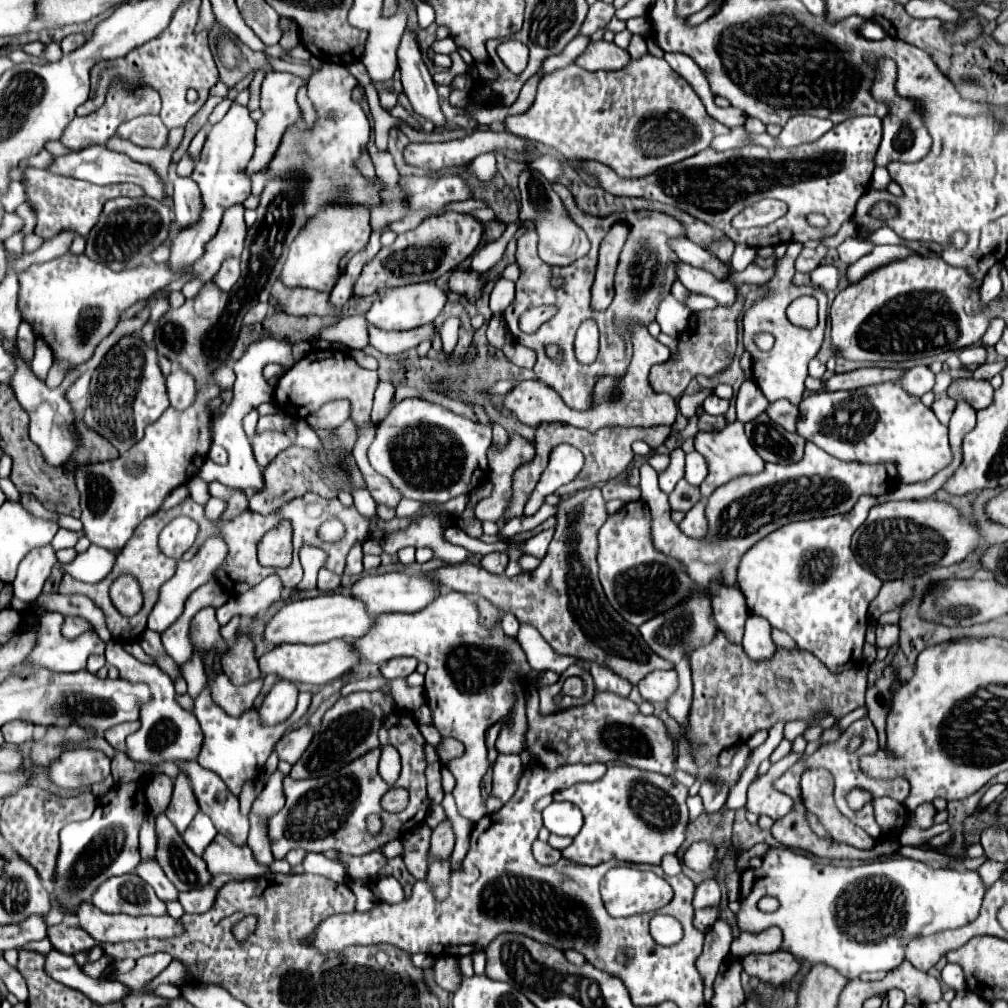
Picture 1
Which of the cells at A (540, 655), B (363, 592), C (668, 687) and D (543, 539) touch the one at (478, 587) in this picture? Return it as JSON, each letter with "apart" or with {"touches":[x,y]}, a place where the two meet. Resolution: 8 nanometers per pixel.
{"A":{"touches":[547,641]},"B":{"touches":[435,580]},"C":{"touches":[645,675]},"D":{"touches":[549,544]}}

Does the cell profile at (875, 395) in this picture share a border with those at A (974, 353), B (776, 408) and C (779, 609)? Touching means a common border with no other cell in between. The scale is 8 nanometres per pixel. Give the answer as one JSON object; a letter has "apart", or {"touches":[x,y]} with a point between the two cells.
{"A":"apart","B":{"touches":[796,418]},"C":{"touches":[941,469]}}

